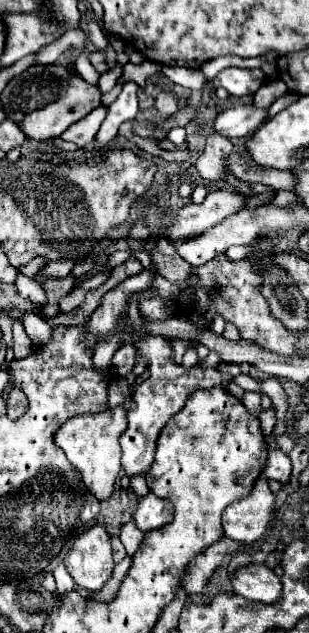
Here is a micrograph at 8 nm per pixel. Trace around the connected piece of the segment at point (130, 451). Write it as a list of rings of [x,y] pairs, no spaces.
[[[136,334],[136,354],[144,356],[148,360],[148,370],[150,378],[146,378],[142,384],[136,386],[132,394],[132,404],[128,408],[128,428],[124,430],[120,438],[122,446],[122,466],[128,476],[136,476],[140,472],[148,472],[150,464],[154,460],[154,450],[156,450],[156,440],[160,436],[160,430],[166,426],[166,422],[184,408],[188,396],[198,390],[198,388],[214,388],[224,382],[224,374],[218,368],[206,368],[206,366],[192,366],[184,368],[182,364],[176,364],[171,360],[173,348],[171,341],[166,336],[158,334]]]

